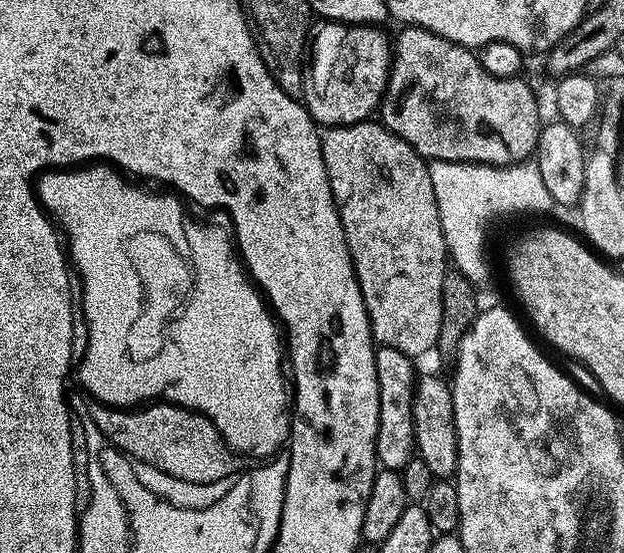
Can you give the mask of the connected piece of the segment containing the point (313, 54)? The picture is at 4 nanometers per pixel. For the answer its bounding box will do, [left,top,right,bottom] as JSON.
[305,22,393,126]

